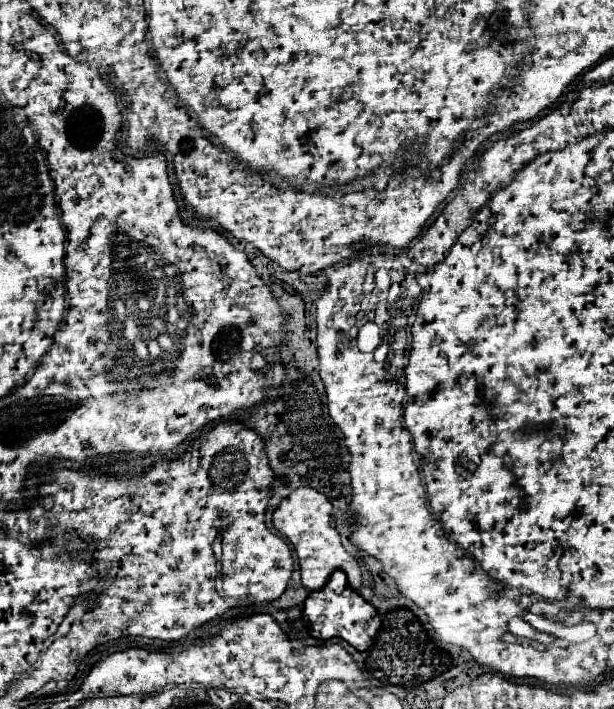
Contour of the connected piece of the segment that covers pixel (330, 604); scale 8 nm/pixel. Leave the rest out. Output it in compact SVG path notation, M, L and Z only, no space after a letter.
M334 570L324 588L310 592L310 596L304 602L302 618L306 620L310 632L318 640L328 640L328 638L344 638L348 644L352 644L356 650L366 650L376 632L380 630L380 616L372 604L368 604L354 588L350 588L346 576L342 570Z

